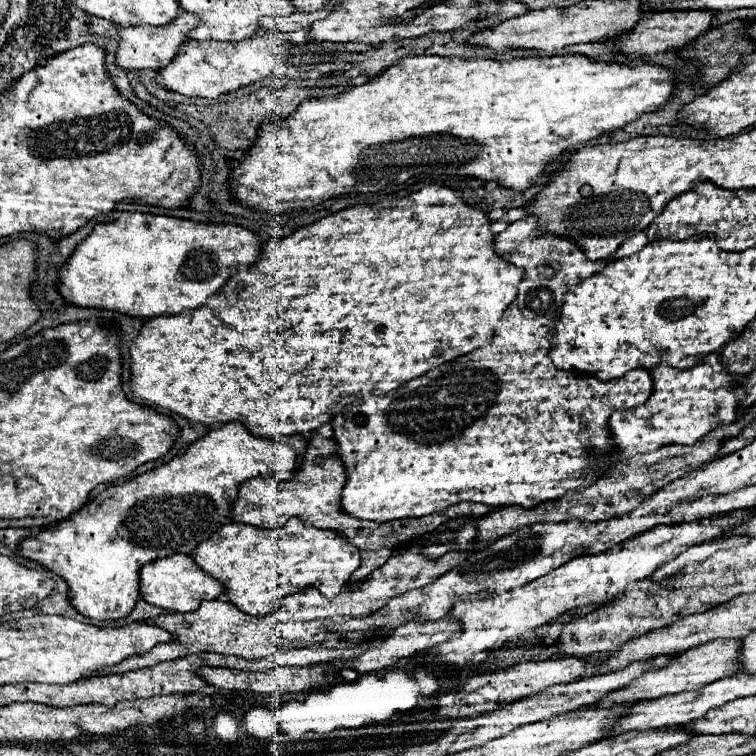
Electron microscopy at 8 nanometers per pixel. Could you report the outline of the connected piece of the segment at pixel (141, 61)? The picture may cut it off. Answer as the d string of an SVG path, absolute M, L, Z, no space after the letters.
M183 12L177 20L173 20L167 26L135 26L135 28L119 28L121 40L119 40L119 50L117 50L117 64L125 70L143 70L143 68L153 68L161 70L165 68L179 52L179 48L189 42L187 32L191 28L199 26L199 18L193 16L191 12Z

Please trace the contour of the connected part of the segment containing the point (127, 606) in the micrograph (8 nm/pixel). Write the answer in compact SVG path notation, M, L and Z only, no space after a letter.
M221 424L193 442L183 456L177 456L169 464L135 476L123 484L111 486L107 490L109 496L103 494L75 512L69 520L51 524L37 536L23 539L16 552L63 576L69 584L71 604L79 608L77 612L81 612L83 616L89 616L93 620L125 618L135 608L135 600L139 598L139 572L147 562L177 552L193 554L193 550L219 526L231 522L231 508L243 482L255 476L291 480L295 468L299 468L299 460L303 460L305 450L307 440L303 436L285 436L283 440L257 438L251 436L251 432L243 428L243 424Z

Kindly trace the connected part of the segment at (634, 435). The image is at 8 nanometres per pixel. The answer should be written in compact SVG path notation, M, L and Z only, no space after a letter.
M717 352L705 356L703 364L697 364L689 370L677 370L671 366L655 366L655 368L651 368L651 376L653 376L655 386L653 386L653 394L649 396L649 400L635 410L615 412L609 418L615 448L619 454L617 458L622 458L621 460L647 454L647 452L655 452L657 448L661 448L665 444L689 444L691 446L699 438L703 438L707 432L711 432L719 426L727 426L737 418L737 408L743 400L743 388L737 386L737 382L727 372L727 368L723 368L723 364L719 364Z

